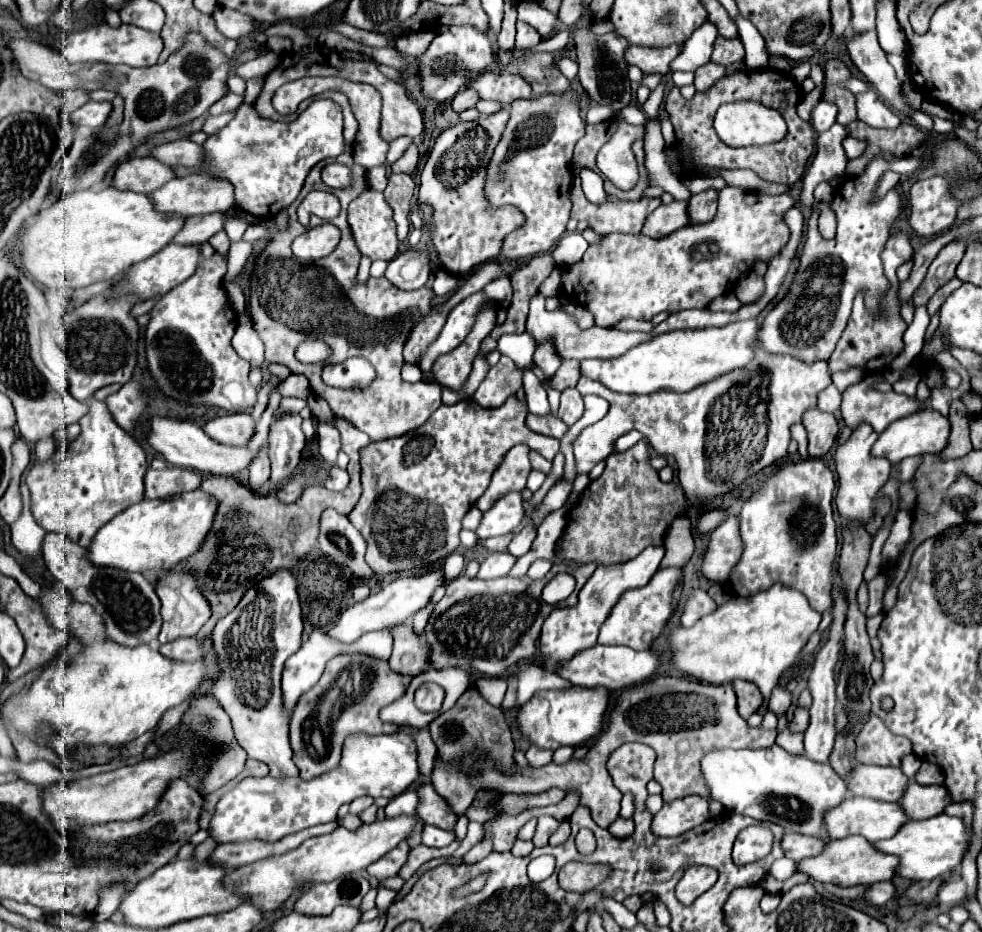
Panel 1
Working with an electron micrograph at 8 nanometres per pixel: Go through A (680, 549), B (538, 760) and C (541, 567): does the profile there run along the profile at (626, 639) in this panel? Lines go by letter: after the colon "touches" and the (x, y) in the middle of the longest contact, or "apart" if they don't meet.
A: touches (670, 566)
B: apart
C: apart

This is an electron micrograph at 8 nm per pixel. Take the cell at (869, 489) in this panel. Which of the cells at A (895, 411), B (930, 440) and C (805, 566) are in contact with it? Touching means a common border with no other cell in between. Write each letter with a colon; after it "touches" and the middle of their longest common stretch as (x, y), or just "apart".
A: touches (868, 425)
B: touches (876, 454)
C: touches (835, 479)

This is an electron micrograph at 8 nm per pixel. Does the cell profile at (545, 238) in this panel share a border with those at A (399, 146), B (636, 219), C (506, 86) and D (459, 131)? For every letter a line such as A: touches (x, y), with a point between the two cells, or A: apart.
A: apart
B: touches (569, 197)
C: touches (520, 97)
D: touches (503, 205)

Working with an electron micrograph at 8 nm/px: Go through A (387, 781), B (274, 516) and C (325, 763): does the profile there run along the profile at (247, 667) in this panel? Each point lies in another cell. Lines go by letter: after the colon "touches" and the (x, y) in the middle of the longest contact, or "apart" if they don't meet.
A: touches (283, 777)
B: touches (243, 595)
C: touches (291, 747)

